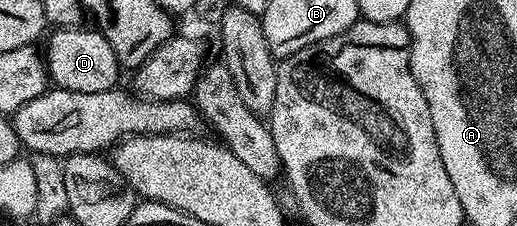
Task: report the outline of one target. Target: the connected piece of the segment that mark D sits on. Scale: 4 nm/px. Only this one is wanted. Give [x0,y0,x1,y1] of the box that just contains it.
[46,27,122,93]

